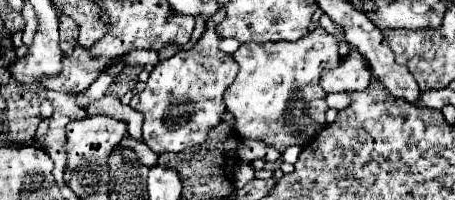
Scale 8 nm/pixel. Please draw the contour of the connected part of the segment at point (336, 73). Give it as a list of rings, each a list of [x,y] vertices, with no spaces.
[[[351,49],[337,69],[323,73],[321,87],[327,93],[347,93],[367,89],[369,81],[371,81],[371,69],[365,65],[363,55]]]

